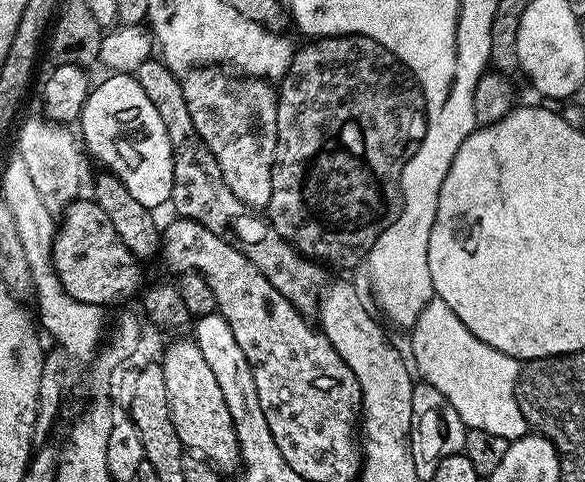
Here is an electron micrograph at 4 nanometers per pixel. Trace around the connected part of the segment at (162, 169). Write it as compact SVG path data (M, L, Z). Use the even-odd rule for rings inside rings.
M113 73L109 75L109 78L106 81L101 81L92 86L89 90L89 98L85 100L85 106L83 111L79 115L79 121L81 121L81 133L79 129L79 137L83 142L84 148L87 150L88 156L89 153L97 161L102 161L104 168L108 172L116 175L121 182L127 187L127 191L131 191L131 195L139 203L143 203L147 206L148 209L154 211L160 210L159 207L161 204L168 202L173 196L173 148L171 147L171 139L167 135L167 127L163 127L163 119L159 119L159 111L155 111L155 103L151 103L151 99L147 99L147 95L143 91L143 87L139 87L136 76L127 74L127 73Z

